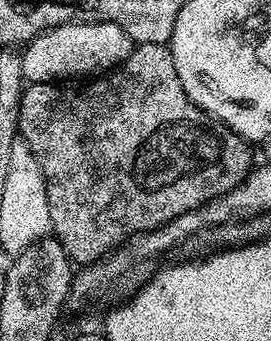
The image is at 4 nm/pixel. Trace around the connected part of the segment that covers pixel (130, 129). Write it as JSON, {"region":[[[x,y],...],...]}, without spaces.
{"region":[[[137,45],[131,56],[126,59],[124,63],[118,65],[116,69],[106,72],[104,75],[98,76],[96,79],[90,80],[88,83],[81,83],[81,86],[79,86],[78,89],[68,89],[67,86],[68,84],[54,83],[52,81],[34,81],[26,84],[25,94],[21,97],[21,106],[19,107],[19,123],[17,124],[17,132],[20,140],[25,141],[27,143],[27,147],[31,147],[31,151],[35,155],[35,159],[41,168],[41,174],[43,175],[45,186],[47,187],[49,223],[51,226],[52,236],[56,237],[57,242],[64,247],[65,253],[69,256],[70,262],[76,263],[78,266],[84,267],[92,265],[94,261],[100,261],[101,258],[108,257],[114,249],[118,249],[120,245],[124,245],[125,242],[128,241],[130,237],[134,237],[135,234],[146,233],[152,229],[163,227],[171,219],[175,219],[179,215],[183,215],[183,211],[198,209],[198,207],[203,203],[207,203],[211,199],[215,199],[224,193],[230,193],[232,189],[239,187],[239,183],[243,183],[245,181],[246,175],[254,168],[255,160],[253,161],[252,155],[249,154],[250,146],[245,142],[245,140],[237,133],[232,133],[227,126],[214,121],[209,114],[204,113],[203,110],[189,98],[187,91],[183,91],[183,83],[179,83],[179,71],[175,71],[175,59],[171,55],[168,45]]]}

